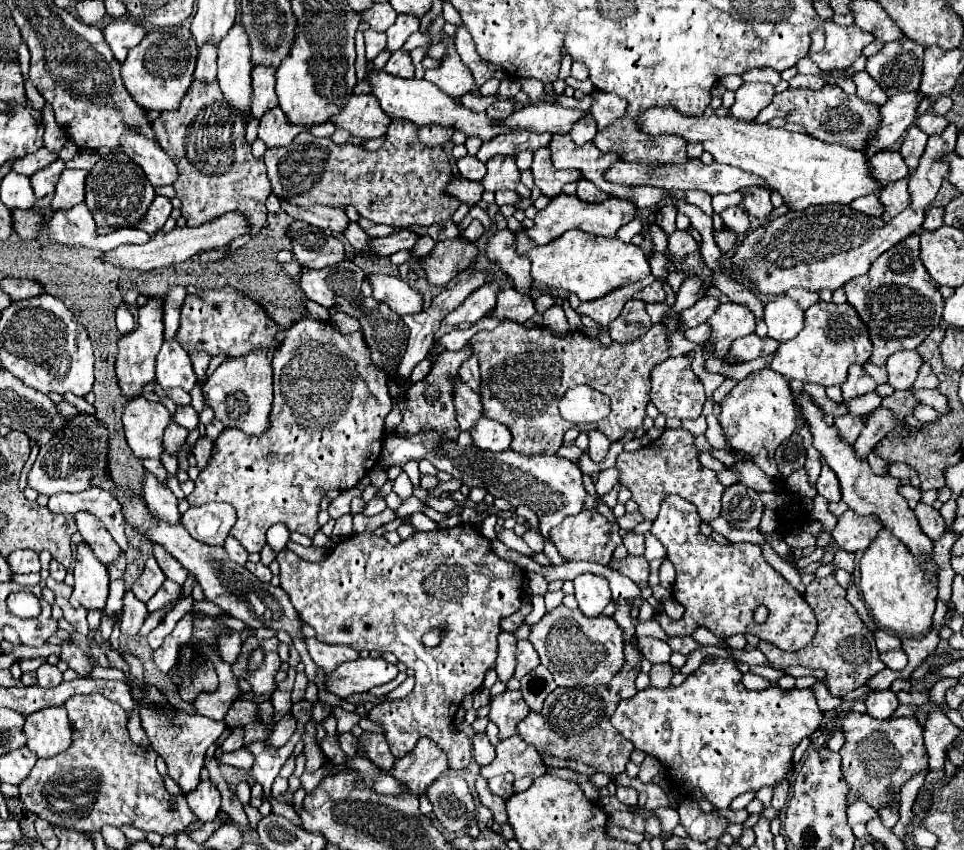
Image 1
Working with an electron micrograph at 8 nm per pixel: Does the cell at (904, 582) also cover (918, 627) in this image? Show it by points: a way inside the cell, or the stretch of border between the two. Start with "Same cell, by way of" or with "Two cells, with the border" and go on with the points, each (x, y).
Same cell, by way of (916, 606)

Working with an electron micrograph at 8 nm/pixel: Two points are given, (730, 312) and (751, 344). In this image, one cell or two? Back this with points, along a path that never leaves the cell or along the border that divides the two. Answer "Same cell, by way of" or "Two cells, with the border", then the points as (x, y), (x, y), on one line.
Two cells, with the border (725, 358), (727, 352), (730, 350), (731, 344), (736, 339), (739, 339), (740, 337), (746, 337), (746, 335), (751, 335), (752, 333), (755, 333)

